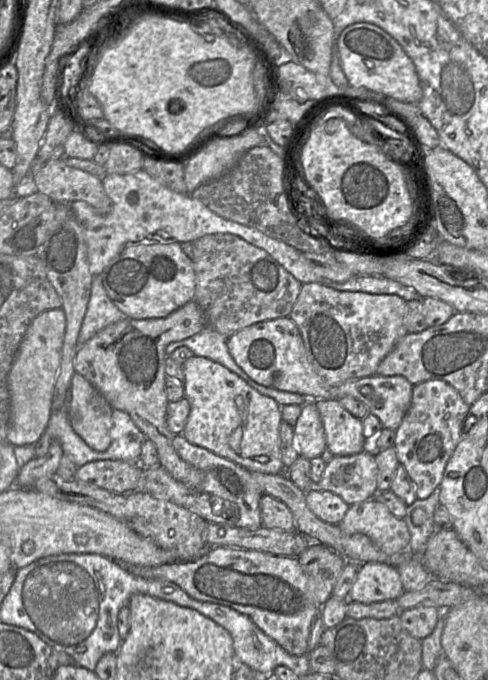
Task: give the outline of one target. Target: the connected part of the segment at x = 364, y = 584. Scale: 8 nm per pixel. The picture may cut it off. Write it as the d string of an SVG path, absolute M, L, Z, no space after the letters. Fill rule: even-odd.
M384 562L361 563L349 600L362 603L397 600L404 591L398 567Z

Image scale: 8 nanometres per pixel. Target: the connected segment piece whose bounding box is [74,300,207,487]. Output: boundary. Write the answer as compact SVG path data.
M193 300L164 318L132 319L125 317L96 333L78 347L75 372L87 379L113 410L129 414L135 425L151 440L158 452L159 464L177 481L188 487L201 484L204 474L183 461L173 447L174 434L167 425L169 400L165 390L166 347L198 334L206 327L199 305Z

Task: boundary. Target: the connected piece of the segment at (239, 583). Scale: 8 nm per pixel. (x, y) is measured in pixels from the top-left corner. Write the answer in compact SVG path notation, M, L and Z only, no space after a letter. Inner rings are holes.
M218 546L210 547L204 556L189 562L156 567L121 560L117 563L135 576L173 582L196 600L225 605L247 615L267 636L296 656L307 652L312 623L322 608L312 599L307 576L297 557Z

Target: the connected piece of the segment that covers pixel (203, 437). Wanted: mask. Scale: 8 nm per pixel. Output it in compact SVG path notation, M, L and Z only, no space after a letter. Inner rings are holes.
M194 355L182 367L184 397L190 403L191 412L180 435L249 471L272 475L286 472L280 453L282 406L259 393L234 372L206 357Z

